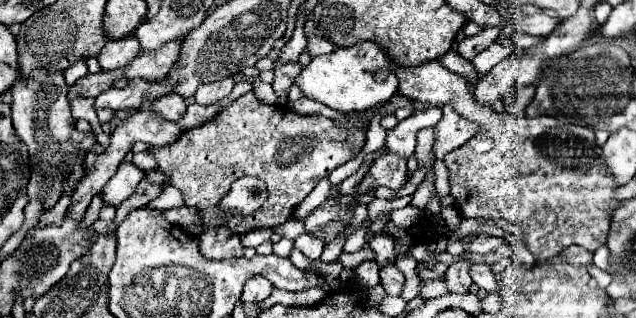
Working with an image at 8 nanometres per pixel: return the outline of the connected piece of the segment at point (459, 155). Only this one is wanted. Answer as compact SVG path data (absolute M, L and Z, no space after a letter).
M436 59L416 67L400 67L394 63L394 73L400 81L398 93L406 95L412 101L424 101L436 107L452 103L462 117L480 125L480 131L474 135L474 139L466 141L462 147L454 149L444 157L444 163L450 171L450 195L454 197L454 207L460 211L464 219L504 219L508 223L518 225L524 231L530 253L538 261L556 257L556 253L560 253L568 245L580 245L594 253L600 245L606 243L612 213L616 211L616 207L612 207L610 201L614 199L618 185L614 185L614 177L610 177L610 173L606 171L602 147L596 145L594 129L562 123L554 117L528 119L510 113L498 115L492 109L484 109L484 105L478 105L474 101L474 95L470 93L466 79L442 67Z

